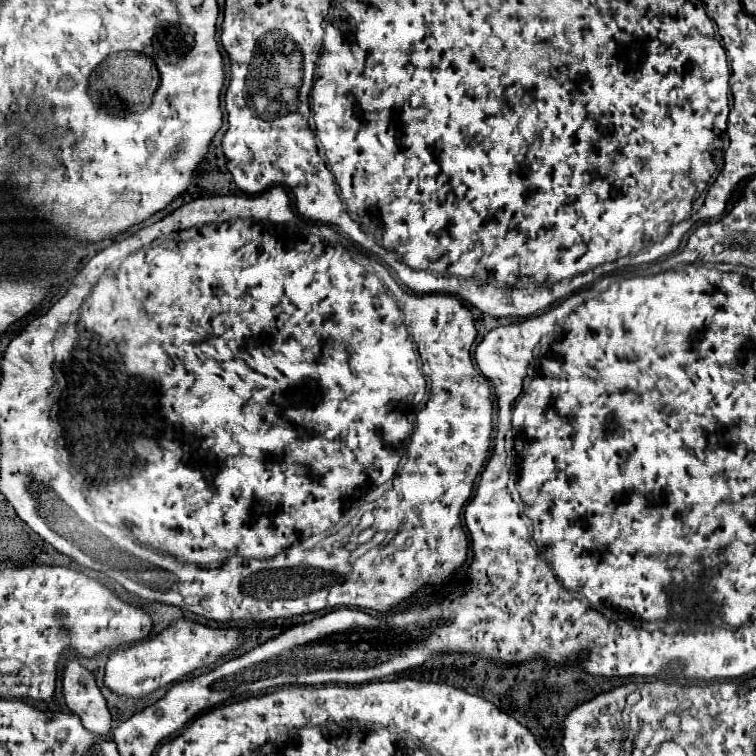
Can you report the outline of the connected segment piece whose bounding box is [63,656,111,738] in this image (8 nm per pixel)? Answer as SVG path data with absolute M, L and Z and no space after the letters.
M73 656L63 674L63 694L67 706L73 714L81 718L81 724L101 736L107 738L111 732L111 712L107 708L107 700L95 684L95 678L89 670L85 670Z

